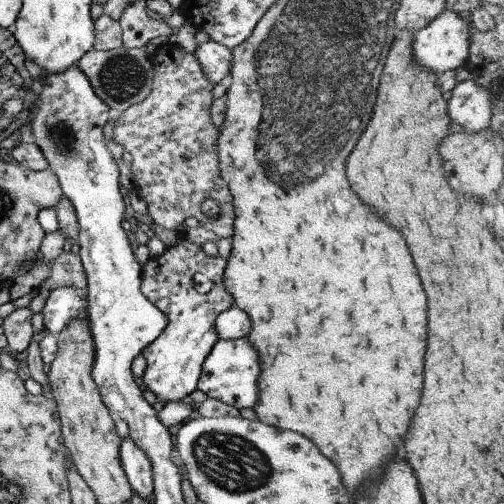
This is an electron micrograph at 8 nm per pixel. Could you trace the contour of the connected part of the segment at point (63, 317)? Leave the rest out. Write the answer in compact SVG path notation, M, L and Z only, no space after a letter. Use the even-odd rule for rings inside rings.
M60 287L58 289L52 289L50 295L46 301L46 305L43 309L44 313L44 326L50 334L58 334L62 329L65 329L65 326L74 319L78 317L87 316L87 308L89 307L88 298L83 298L81 290L74 287Z

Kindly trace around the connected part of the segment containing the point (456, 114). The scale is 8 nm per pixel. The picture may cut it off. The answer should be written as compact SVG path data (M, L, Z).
M465 79L456 83L451 92L448 114L452 121L458 122L469 133L490 126L490 118L494 114L490 89L472 79Z

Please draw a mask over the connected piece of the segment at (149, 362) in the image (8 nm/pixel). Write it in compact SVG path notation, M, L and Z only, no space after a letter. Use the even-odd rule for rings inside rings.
M181 234L177 244L167 247L162 256L150 257L148 262L141 266L142 294L154 303L167 318L164 330L147 347L142 349L140 356L146 363L143 376L146 390L150 390L156 400L168 402L187 400L189 394L197 389L198 379L202 374L202 365L212 347L218 342L215 322L218 316L235 304L234 297L223 285L224 269L227 260L216 255L207 255L203 248Z

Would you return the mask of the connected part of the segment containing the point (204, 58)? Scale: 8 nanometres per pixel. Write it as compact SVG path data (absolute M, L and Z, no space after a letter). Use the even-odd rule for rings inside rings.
M210 39L196 47L193 55L201 64L202 72L207 79L215 86L224 78L231 74L232 51L223 44Z

